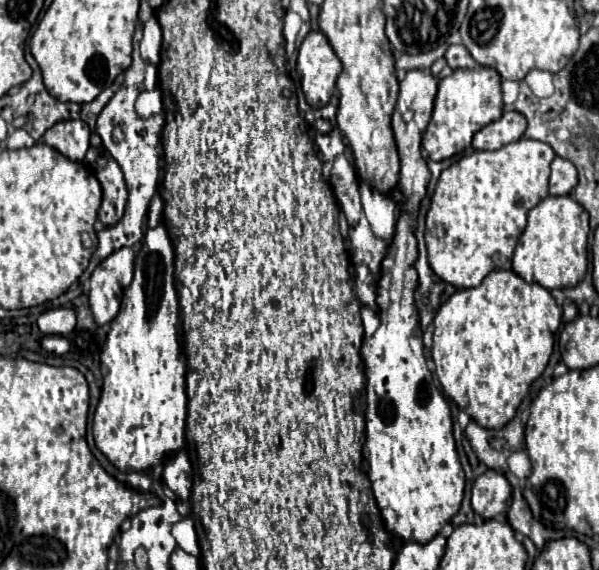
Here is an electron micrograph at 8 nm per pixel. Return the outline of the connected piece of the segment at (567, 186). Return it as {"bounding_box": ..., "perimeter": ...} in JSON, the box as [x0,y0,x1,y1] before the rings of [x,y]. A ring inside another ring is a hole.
{"bounding_box":[550,156,578,196],"perimeter":[[[556,156],[552,160],[552,174],[550,174],[550,194],[554,196],[564,196],[570,194],[572,188],[578,184],[578,174],[576,168],[570,160],[562,160]]]}

